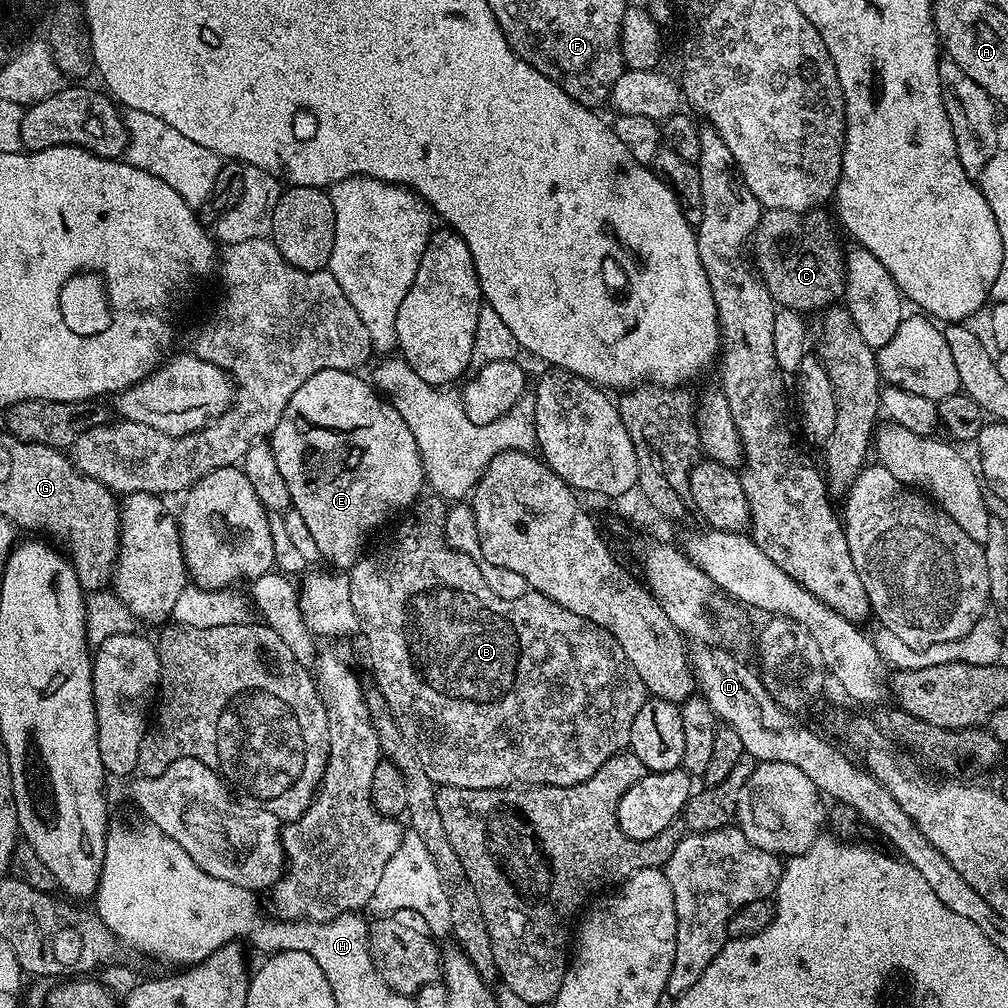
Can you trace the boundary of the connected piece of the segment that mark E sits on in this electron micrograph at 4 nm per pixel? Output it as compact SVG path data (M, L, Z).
M327 368L318 370L318 374L306 378L306 382L302 382L302 386L298 386L298 390L294 390L294 398L290 398L290 402L282 414L282 422L278 422L278 426L272 431L270 437L274 462L278 462L278 470L282 470L282 478L290 490L292 507L299 510L302 518L306 518L306 526L310 526L310 534L314 537L314 542L318 542L321 557L325 561L332 560L331 567L336 570L351 569L365 551L364 543L367 542L368 535L379 524L386 523L399 508L411 509L421 495L420 487L423 489L426 484L418 442L414 442L414 434L410 434L410 426L406 426L406 422L402 422L402 414L398 414L395 406L387 399L382 398L381 393L365 377L364 381L362 377L356 375L360 374L352 370L330 370Z

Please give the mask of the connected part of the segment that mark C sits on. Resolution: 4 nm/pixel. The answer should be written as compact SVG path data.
M770 208L761 215L750 241L750 256L760 281L781 309L819 313L843 297L846 248L840 245L841 233L829 216L820 208L807 212Z

